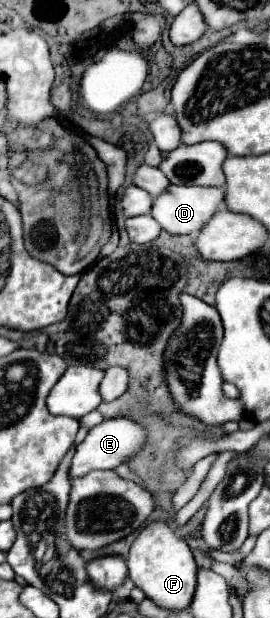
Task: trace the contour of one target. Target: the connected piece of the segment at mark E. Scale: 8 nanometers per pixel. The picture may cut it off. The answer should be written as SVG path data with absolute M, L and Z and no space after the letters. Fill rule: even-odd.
M114 418L114 420L104 420L102 424L90 428L88 436L84 438L82 444L76 446L76 454L70 464L70 478L80 478L92 470L110 470L120 466L122 462L130 460L146 442L146 432L140 424L128 418Z

